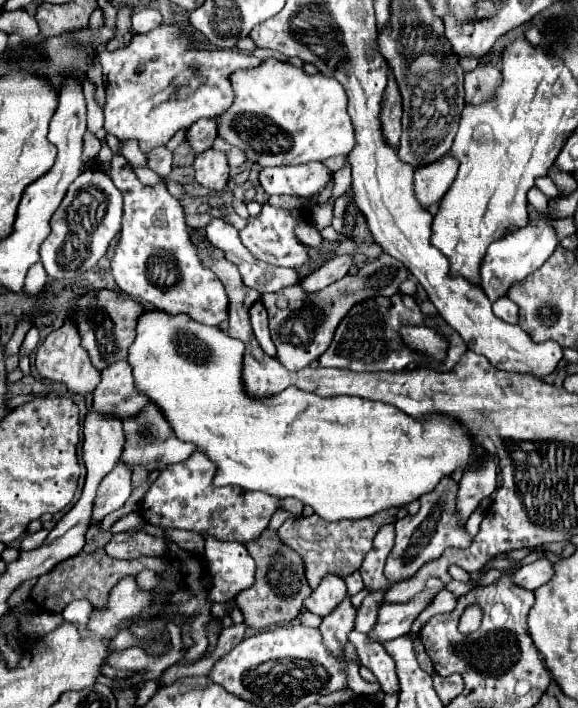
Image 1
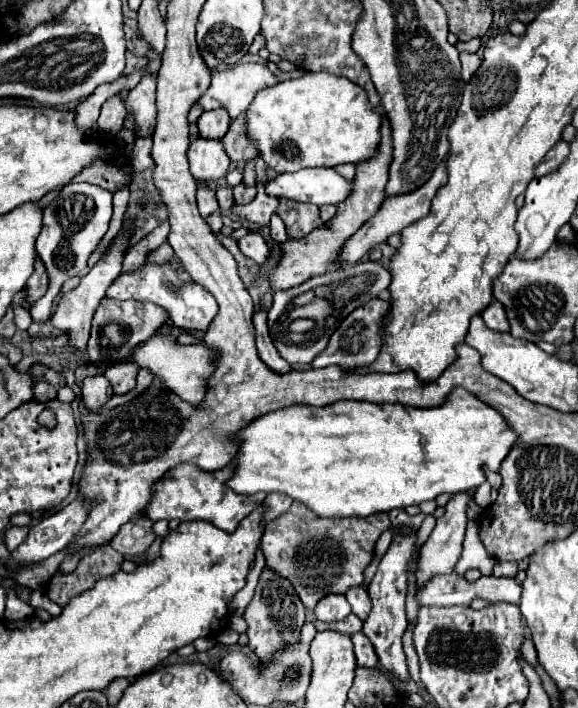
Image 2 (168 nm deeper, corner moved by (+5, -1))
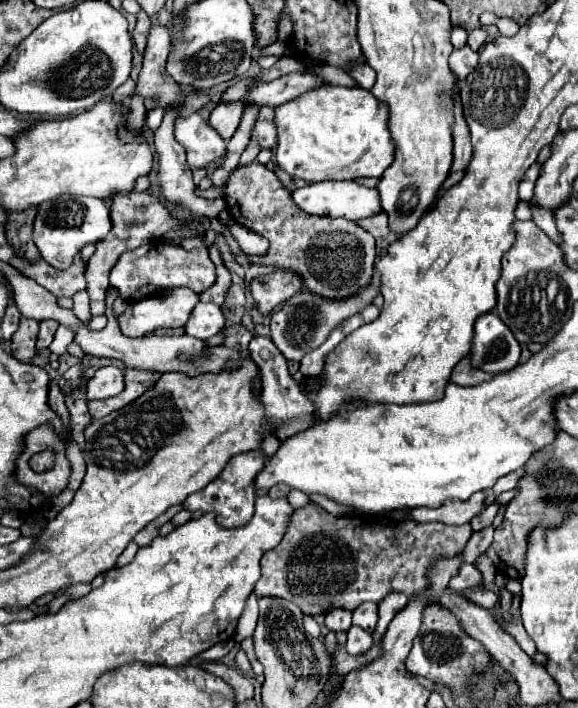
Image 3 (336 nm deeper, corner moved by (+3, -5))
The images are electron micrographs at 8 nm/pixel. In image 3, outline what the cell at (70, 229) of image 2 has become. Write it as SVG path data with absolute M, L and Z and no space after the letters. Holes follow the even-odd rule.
M60 195L54 201L44 201L38 205L38 215L32 227L32 239L42 255L56 269L70 267L74 255L88 243L98 243L110 231L110 209L98 197L82 197L82 195Z

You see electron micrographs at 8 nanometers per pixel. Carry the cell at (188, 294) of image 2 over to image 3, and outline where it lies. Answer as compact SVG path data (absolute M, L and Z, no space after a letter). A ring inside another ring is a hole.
M198 303L198 307L194 307L194 311L190 313L190 319L186 323L186 333L206 341L216 333L220 333L224 327L226 327L226 317L218 305Z

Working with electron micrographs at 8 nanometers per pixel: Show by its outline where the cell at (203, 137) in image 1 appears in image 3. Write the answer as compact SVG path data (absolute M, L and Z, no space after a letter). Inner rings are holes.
M224 101L224 103L216 105L216 109L212 111L212 115L210 115L208 121L220 133L222 139L230 141L232 135L234 135L234 131L240 125L242 113L244 113L242 101Z

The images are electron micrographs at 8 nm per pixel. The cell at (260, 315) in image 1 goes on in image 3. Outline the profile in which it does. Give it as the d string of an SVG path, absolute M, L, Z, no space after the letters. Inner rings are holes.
M256 335L252 339L248 351L250 351L250 357L254 359L254 363L258 365L258 369L262 371L262 385L264 385L262 403L264 403L264 415L276 427L274 429L274 435L280 441L286 441L288 437L310 429L314 425L314 421L316 421L316 417L314 417L314 405L312 405L310 399L306 399L306 395L302 393L302 387L288 373L286 359L278 351L278 347L272 343L272 339Z

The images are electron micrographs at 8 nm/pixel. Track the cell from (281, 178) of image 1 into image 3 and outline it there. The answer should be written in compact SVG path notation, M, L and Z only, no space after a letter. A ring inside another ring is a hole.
M322 181L322 183L312 183L312 185L296 189L292 195L294 195L294 201L306 213L314 213L314 215L344 217L344 219L358 221L358 219L366 219L366 217L374 217L374 215L382 213L378 191L376 189L368 189L364 185L358 185L356 181Z

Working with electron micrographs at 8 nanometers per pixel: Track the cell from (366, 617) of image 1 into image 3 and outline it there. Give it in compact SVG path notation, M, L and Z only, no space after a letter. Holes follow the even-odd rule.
M400 593L388 595L388 597L378 605L378 607L380 607L380 611L378 611L380 619L378 619L378 627L376 627L376 631L374 631L374 643L380 643L380 641L382 641L382 635L386 633L386 627L390 625L390 621L392 621L394 615L396 615L398 611L402 611L406 605L408 605L408 599L406 599L404 595L400 595Z

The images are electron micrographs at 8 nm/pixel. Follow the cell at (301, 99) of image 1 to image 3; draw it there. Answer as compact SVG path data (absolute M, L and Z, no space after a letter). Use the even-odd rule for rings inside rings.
M328 83L314 91L308 91L306 95L302 95L302 99L294 99L290 103L276 107L276 127L278 127L278 147L276 147L278 167L294 175L296 179L304 179L308 183L352 181L358 177L380 179L382 173L394 163L396 145L388 129L388 107L362 87L348 89Z

